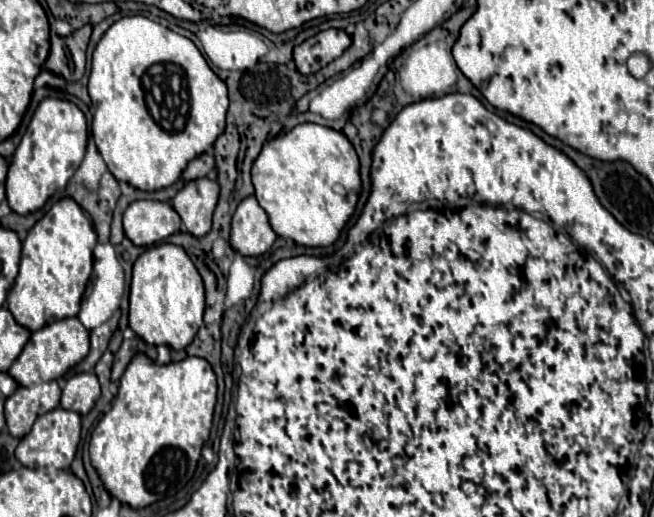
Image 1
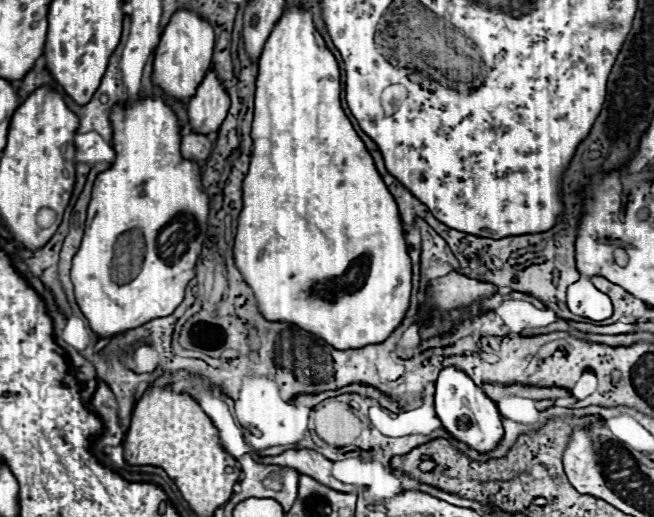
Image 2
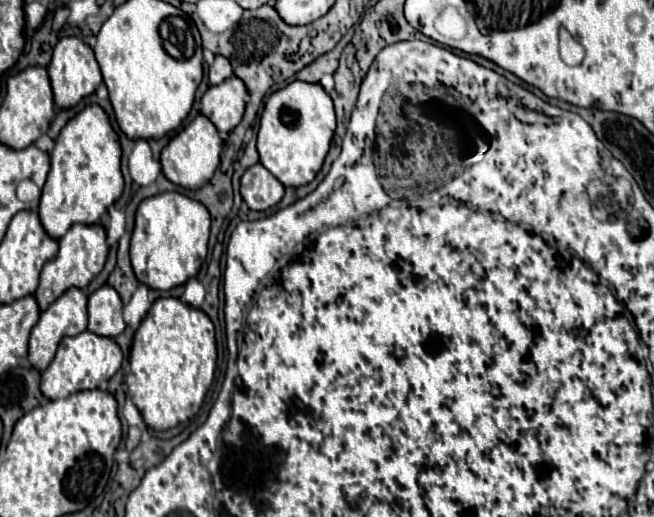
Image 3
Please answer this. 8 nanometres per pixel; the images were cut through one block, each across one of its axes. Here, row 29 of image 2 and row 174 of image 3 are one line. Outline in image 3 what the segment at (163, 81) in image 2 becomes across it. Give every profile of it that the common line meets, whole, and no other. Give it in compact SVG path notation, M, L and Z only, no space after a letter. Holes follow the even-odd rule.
M198 114L186 128L182 128L178 134L174 134L168 142L168 146L162 150L160 156L160 164L162 164L162 172L166 174L166 178L182 188L190 188L196 190L202 184L206 184L214 170L220 164L220 152L222 152L222 144L224 140L220 138L220 132L216 130L216 126L204 116Z

